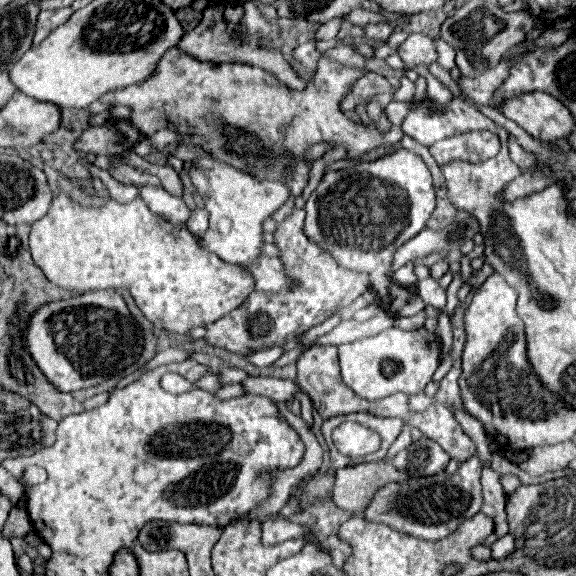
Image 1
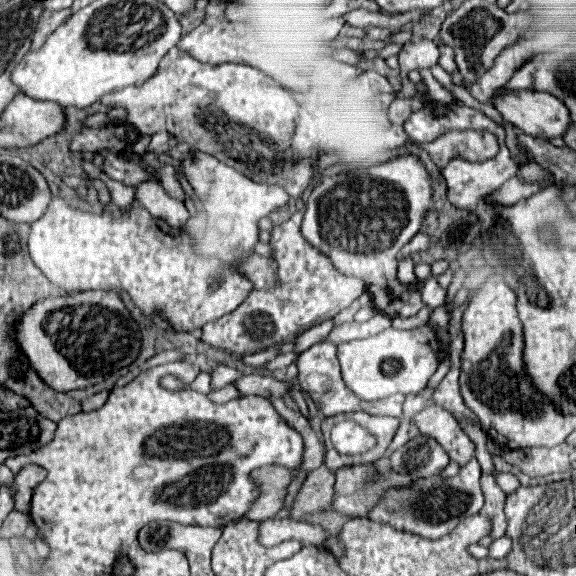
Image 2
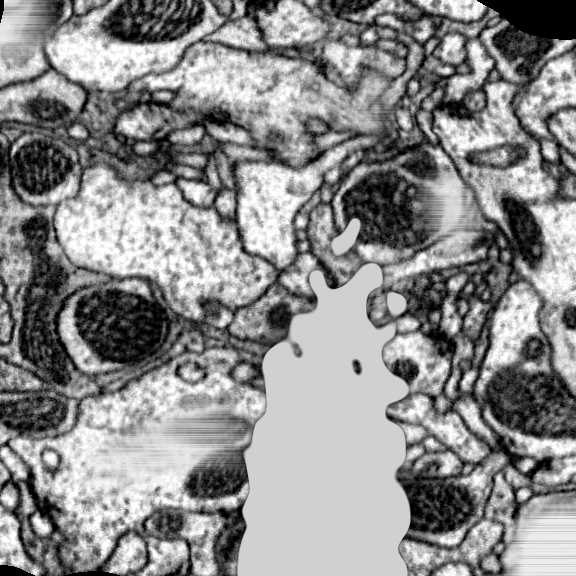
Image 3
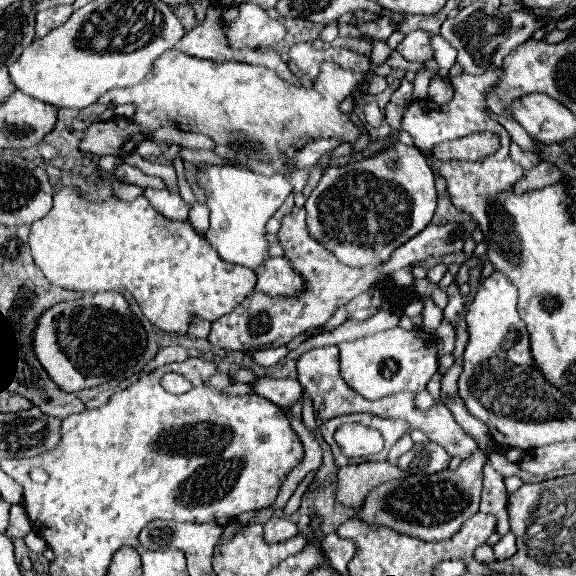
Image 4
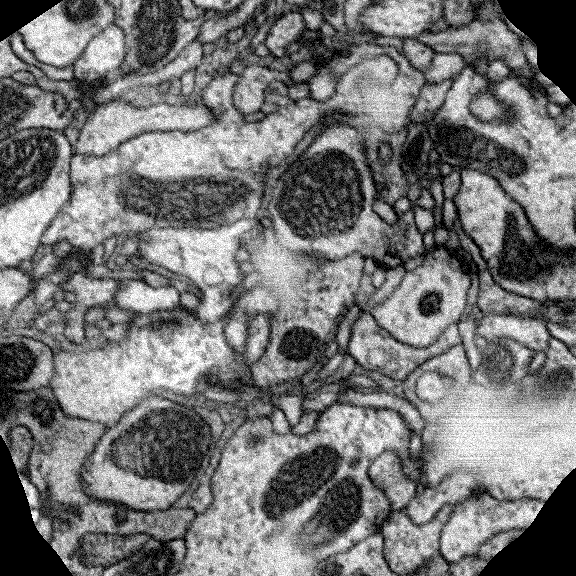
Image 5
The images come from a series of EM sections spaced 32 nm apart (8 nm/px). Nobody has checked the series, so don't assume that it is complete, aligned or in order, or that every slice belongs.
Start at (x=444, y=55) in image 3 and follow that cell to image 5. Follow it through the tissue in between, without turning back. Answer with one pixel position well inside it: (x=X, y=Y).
(x=286, y=29)

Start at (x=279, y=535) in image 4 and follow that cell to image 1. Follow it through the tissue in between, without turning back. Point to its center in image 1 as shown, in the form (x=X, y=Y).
(x=276, y=530)

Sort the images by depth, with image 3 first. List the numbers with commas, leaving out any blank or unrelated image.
3, 4, 1, 2, 5

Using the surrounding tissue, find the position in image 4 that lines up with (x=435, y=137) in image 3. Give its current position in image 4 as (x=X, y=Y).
(x=404, y=132)

